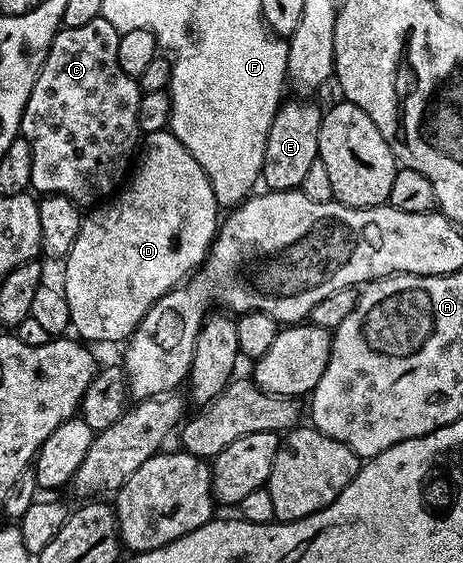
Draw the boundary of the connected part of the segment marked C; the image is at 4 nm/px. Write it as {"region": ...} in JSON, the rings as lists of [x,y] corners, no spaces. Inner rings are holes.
{"region":[[[101,17],[81,28],[59,29],[52,40],[44,64],[32,84],[20,131],[21,137],[27,138],[32,148],[30,185],[39,195],[62,194],[77,202],[79,207],[90,208],[109,199],[123,185],[131,169],[140,142],[138,109],[143,93],[136,79],[120,68],[118,35],[118,30]]]}

